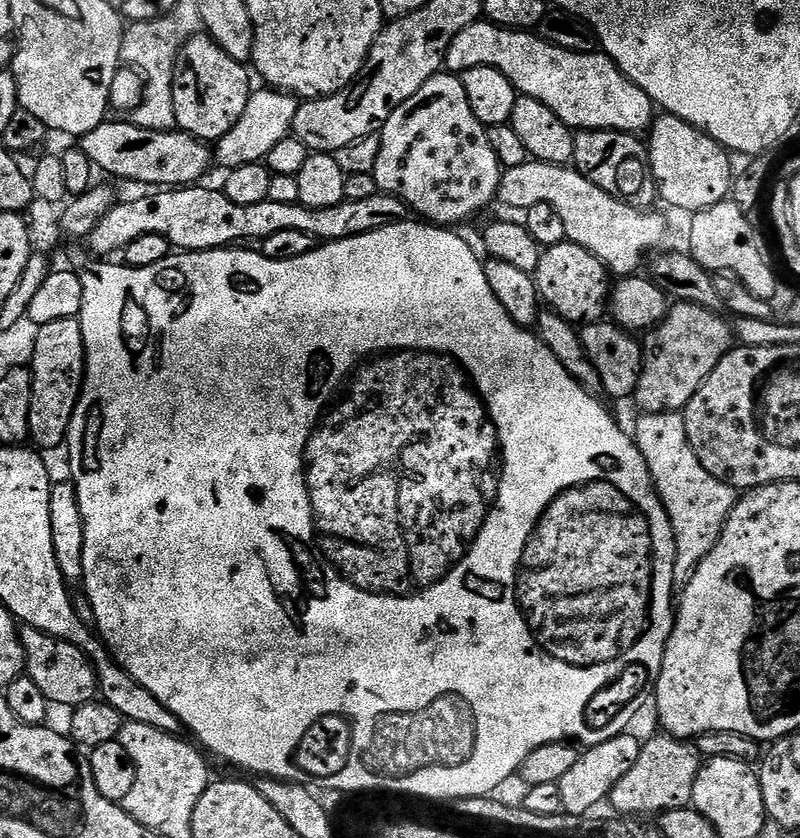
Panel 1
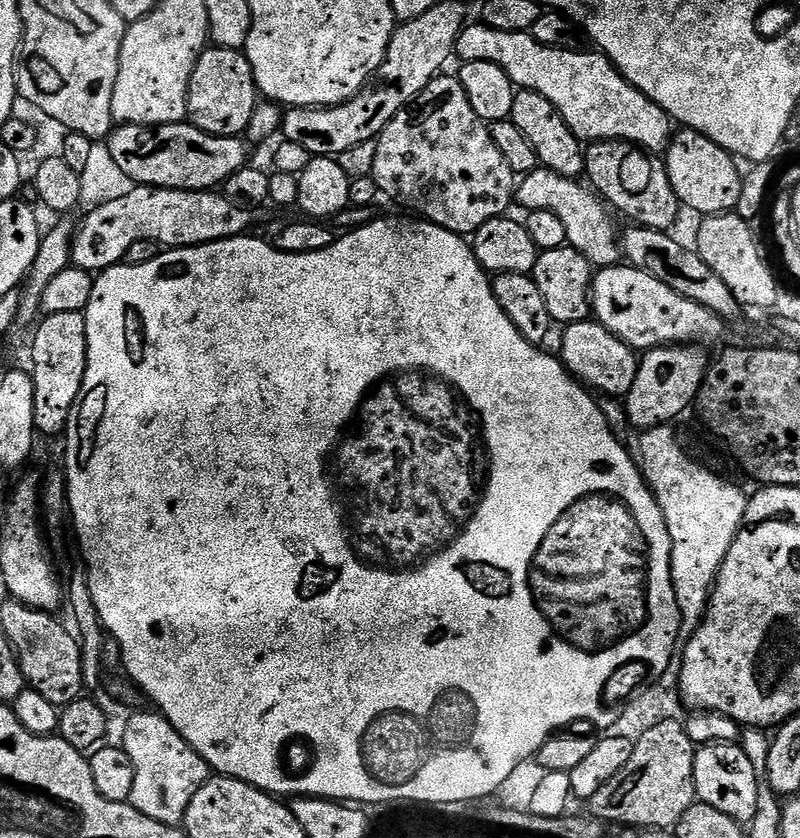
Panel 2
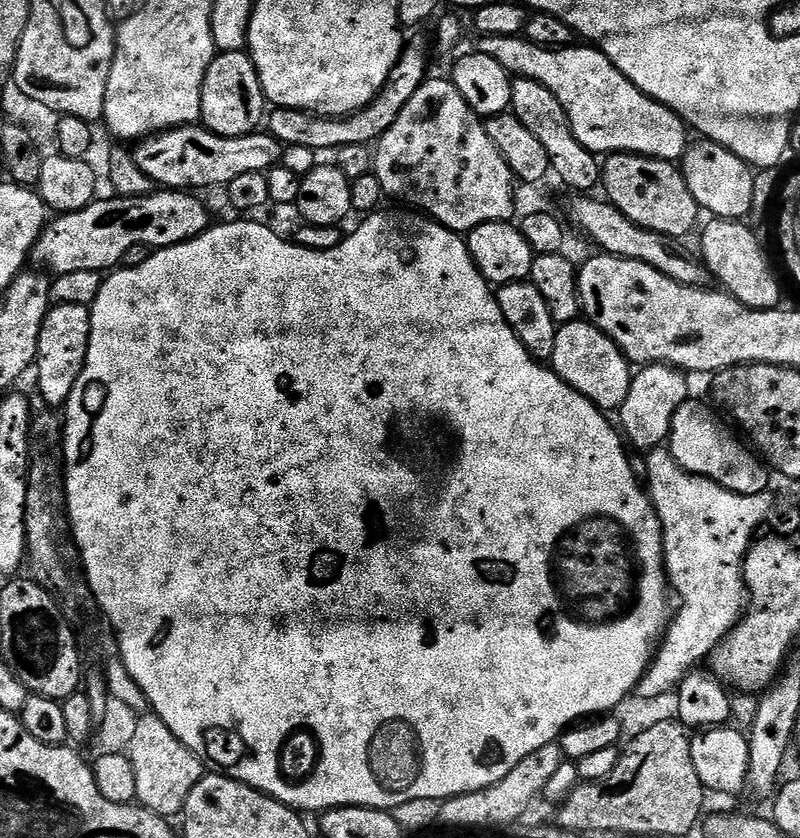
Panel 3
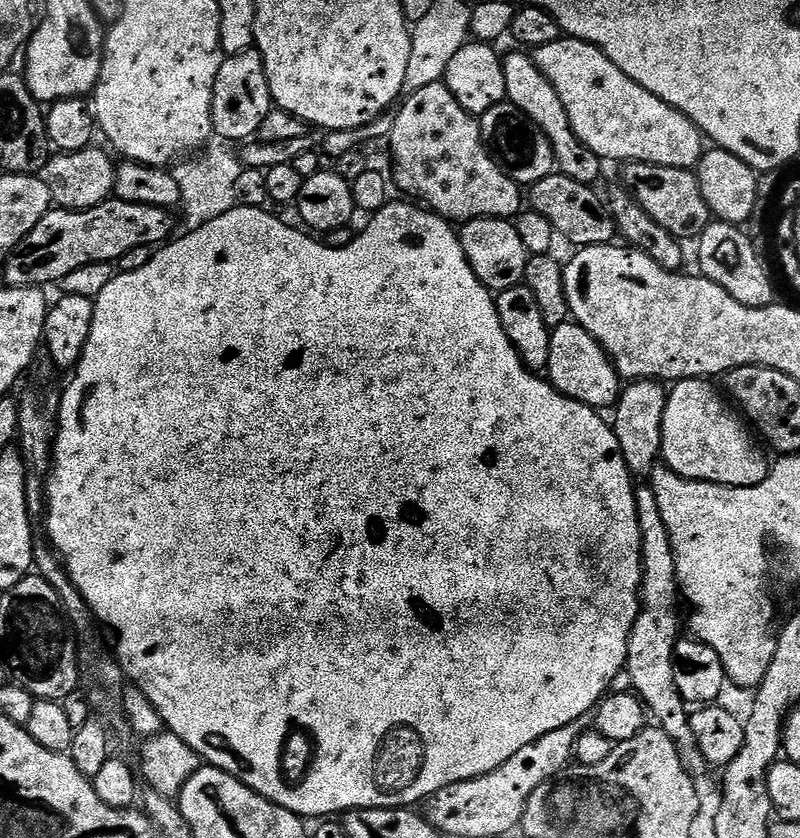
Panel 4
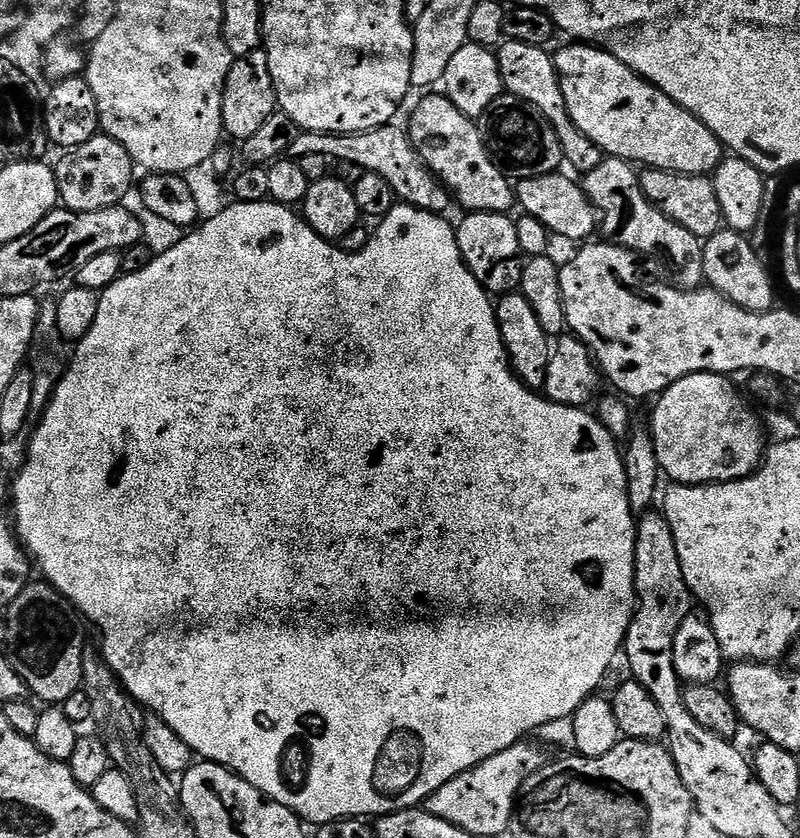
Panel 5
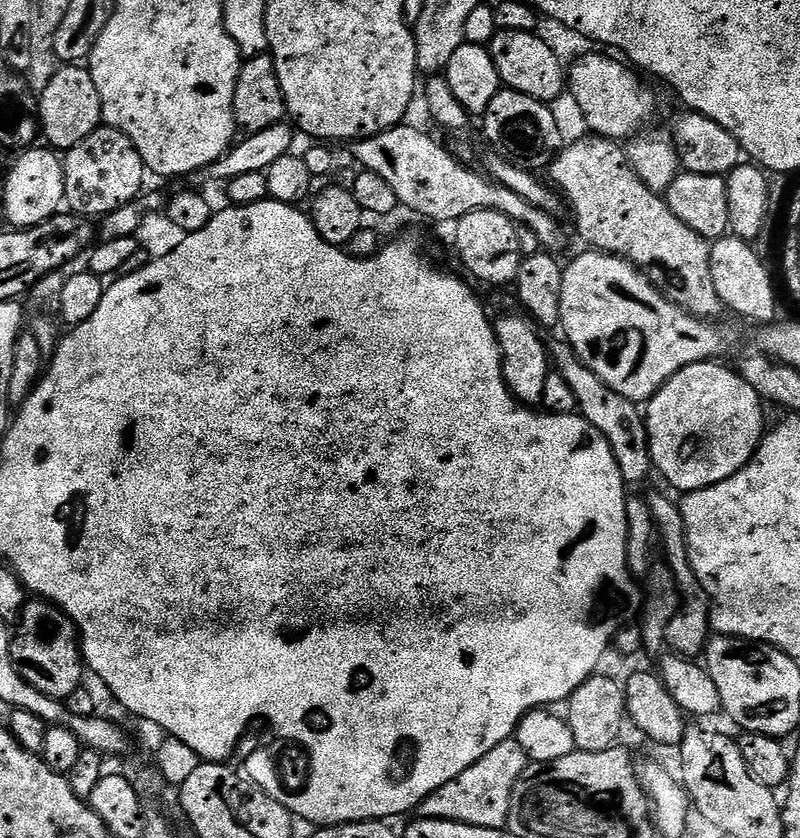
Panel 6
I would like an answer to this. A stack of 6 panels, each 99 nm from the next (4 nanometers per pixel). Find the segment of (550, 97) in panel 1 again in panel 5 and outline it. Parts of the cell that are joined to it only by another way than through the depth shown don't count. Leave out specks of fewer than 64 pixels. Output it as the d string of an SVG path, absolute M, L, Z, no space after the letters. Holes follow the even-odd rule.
M571 42L556 50L554 59L574 126L608 156L683 176L708 176L724 159L724 145L701 120L631 72L614 54L599 46Z

